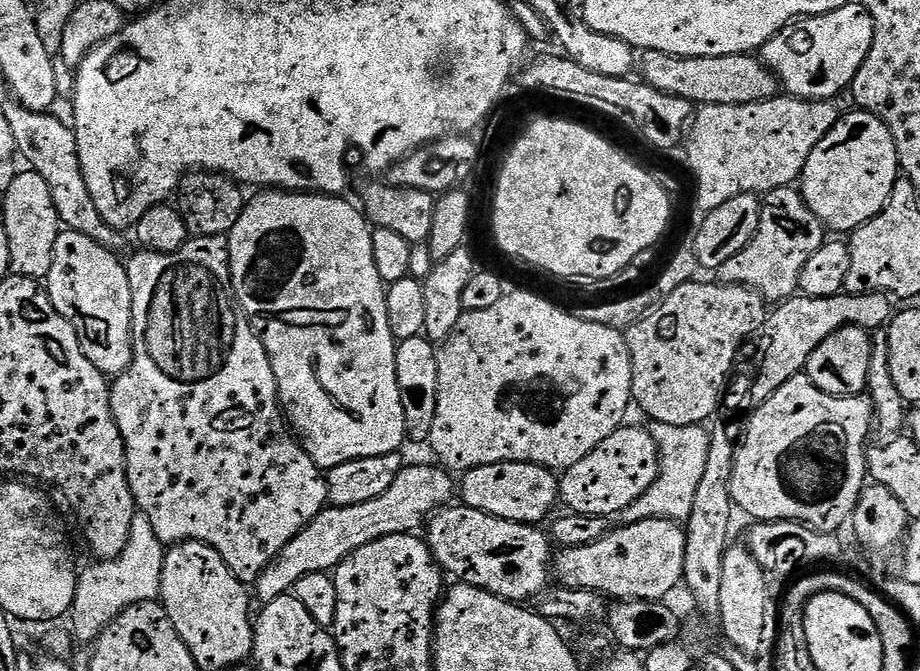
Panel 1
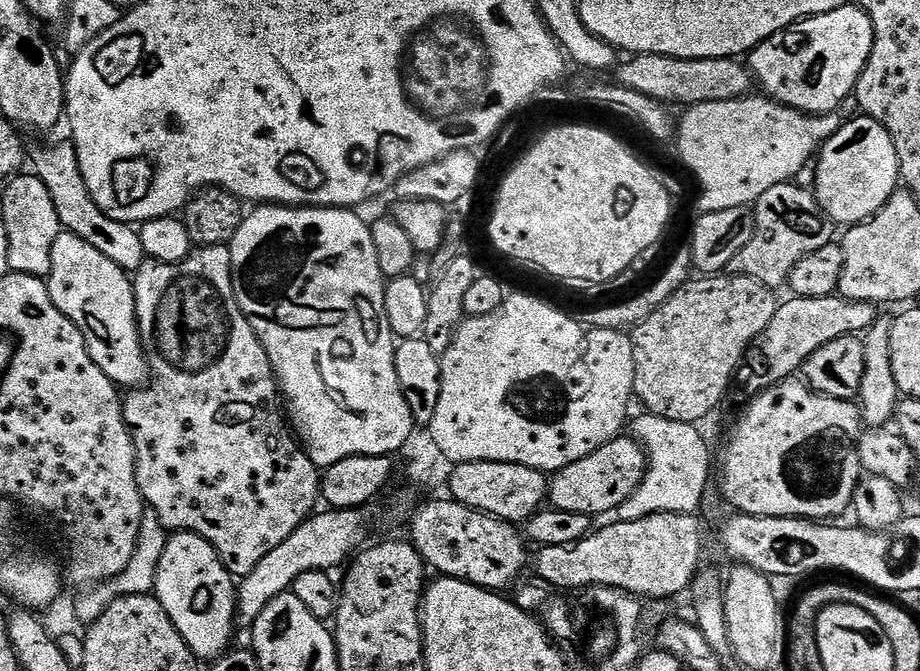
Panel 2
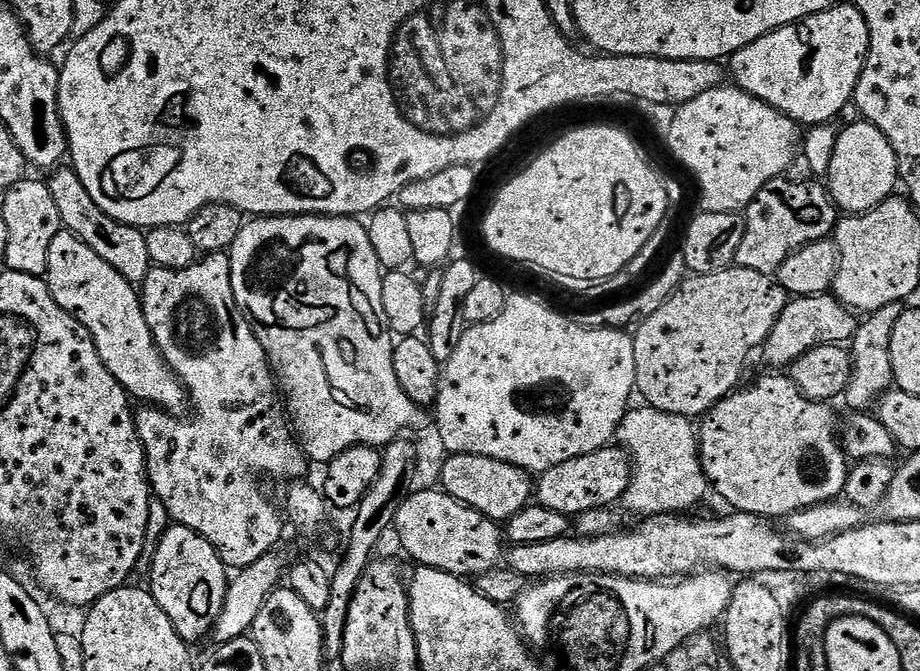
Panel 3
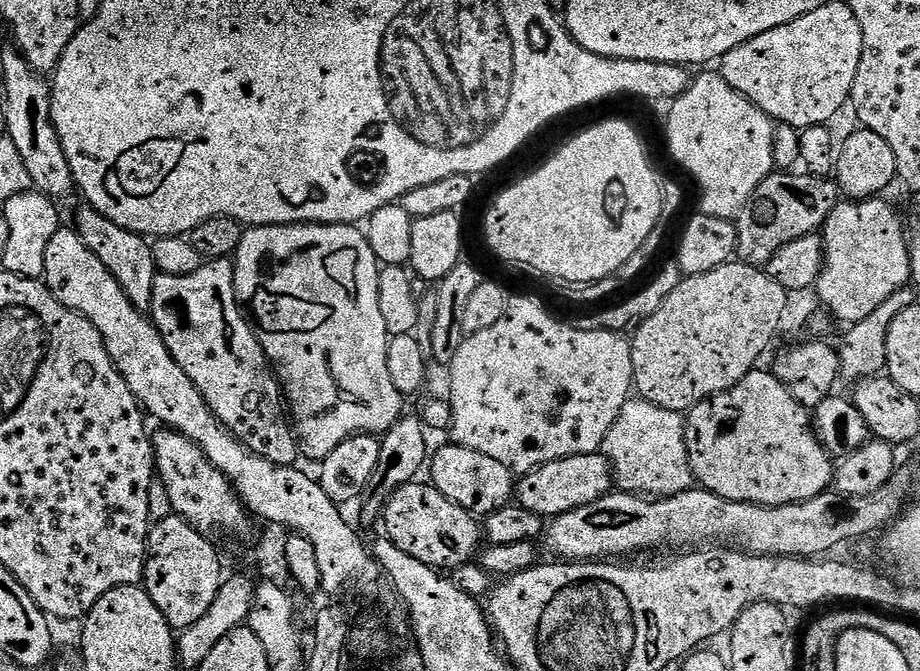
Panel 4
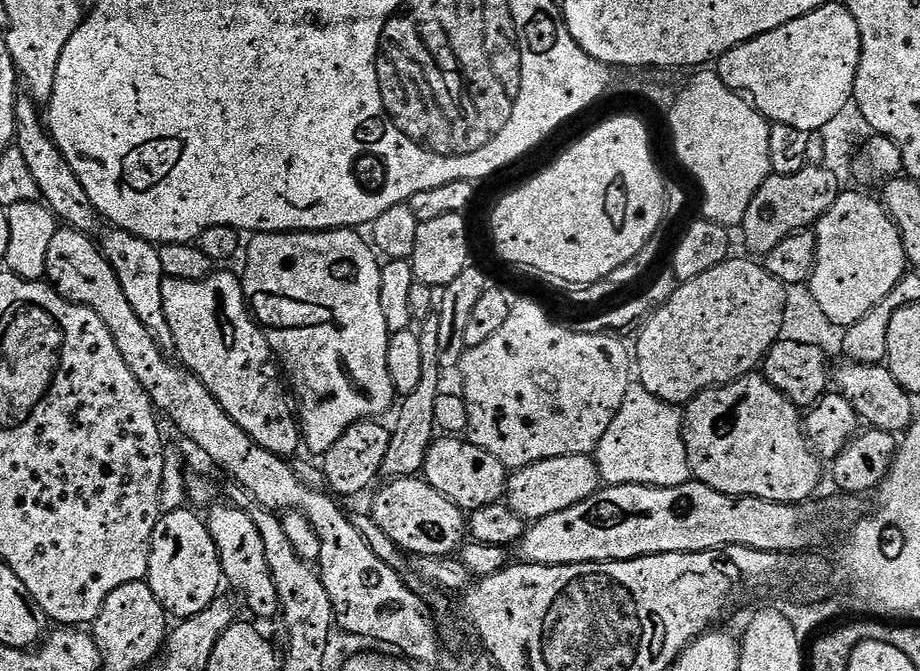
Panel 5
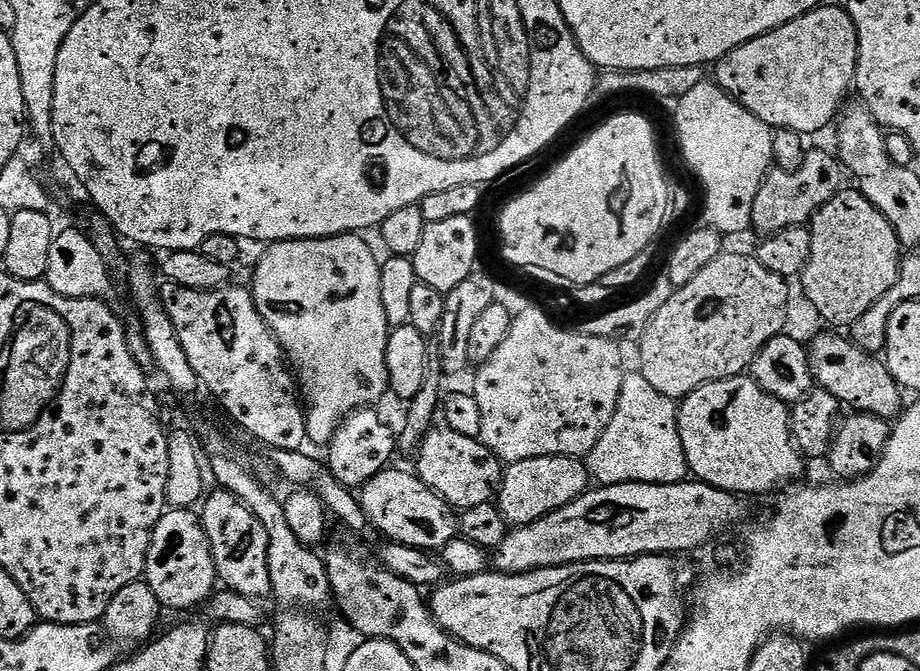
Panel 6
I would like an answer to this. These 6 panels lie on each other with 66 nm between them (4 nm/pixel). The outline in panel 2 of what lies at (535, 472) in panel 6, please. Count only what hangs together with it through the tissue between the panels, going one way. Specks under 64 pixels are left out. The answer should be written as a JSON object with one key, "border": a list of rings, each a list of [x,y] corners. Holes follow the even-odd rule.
{"border":[[[621,434],[606,446],[594,450],[594,454],[586,454],[586,458],[555,473],[548,486],[548,500],[551,507],[558,511],[572,511],[591,518],[598,518],[603,512],[612,514],[634,494],[634,490],[638,490],[647,468],[644,449],[635,439]]]}

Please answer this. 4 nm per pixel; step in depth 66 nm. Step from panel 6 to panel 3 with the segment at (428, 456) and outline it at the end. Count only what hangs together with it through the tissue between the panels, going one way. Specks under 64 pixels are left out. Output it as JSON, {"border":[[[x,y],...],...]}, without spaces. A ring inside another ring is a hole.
{"border":[[[474,454],[449,455],[442,466],[440,484],[455,500],[497,522],[507,522],[527,507],[534,496],[533,477],[523,468]]]}

